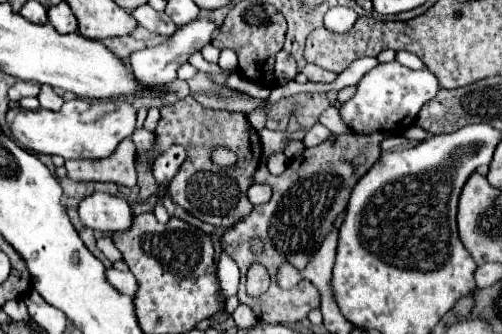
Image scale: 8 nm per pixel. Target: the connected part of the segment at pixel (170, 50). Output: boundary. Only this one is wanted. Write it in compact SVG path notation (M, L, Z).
M198 18L182 28L178 28L174 32L174 36L170 36L164 44L160 46L154 46L154 48L144 48L144 50L134 50L130 54L130 62L132 62L132 70L136 74L136 78L146 84L146 86L164 86L164 84L170 84L172 80L176 80L176 70L180 64L184 64L188 60L188 56L200 48L204 48L210 38L212 38L212 32L216 30L214 22L208 20L208 18Z

